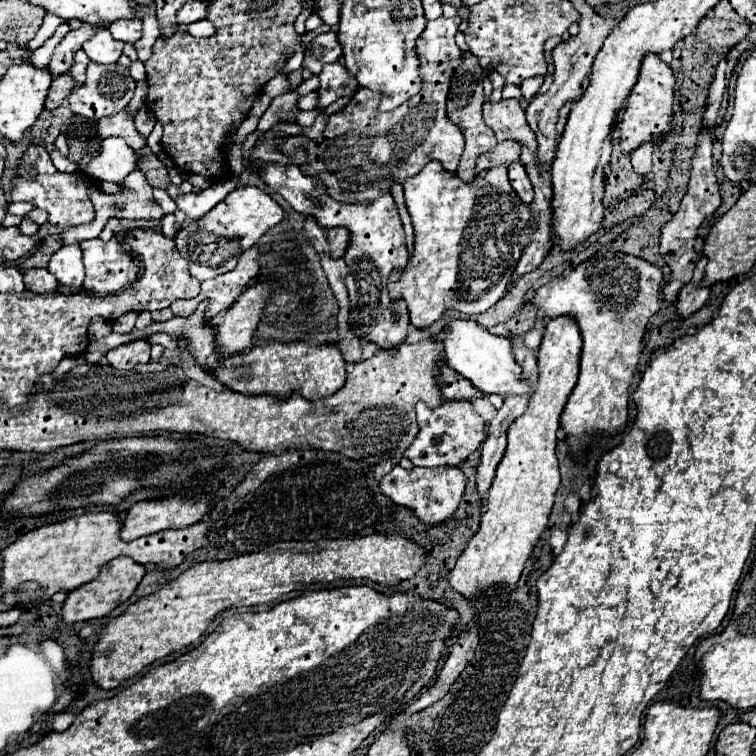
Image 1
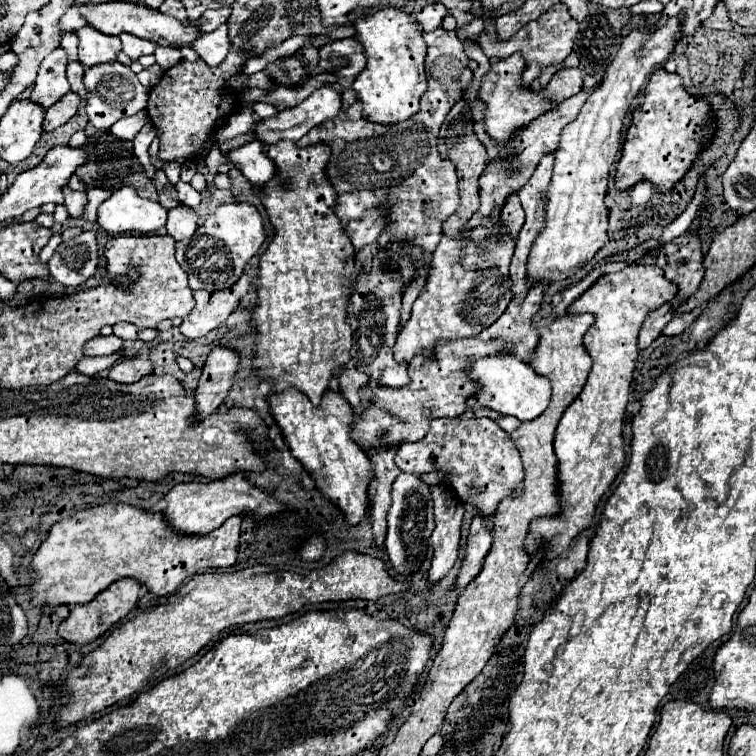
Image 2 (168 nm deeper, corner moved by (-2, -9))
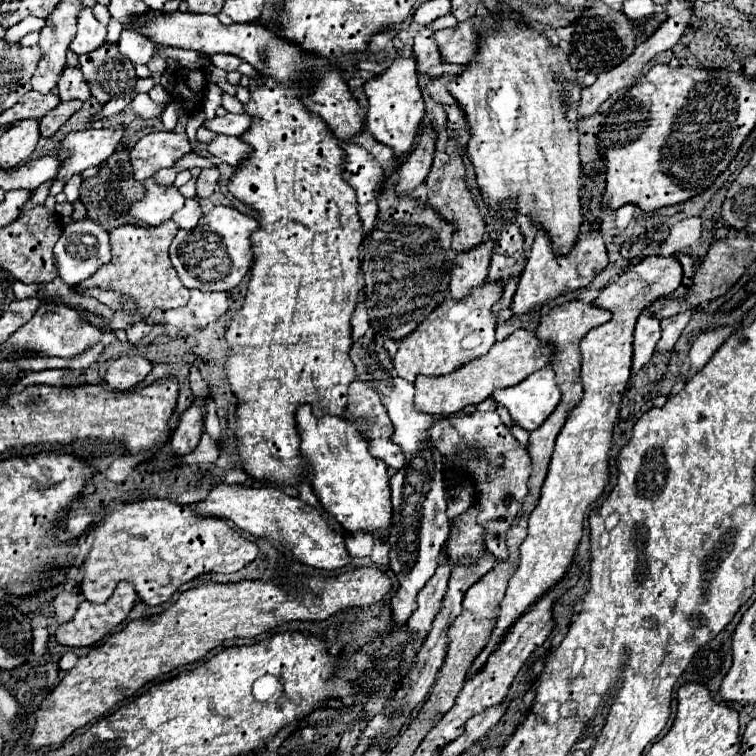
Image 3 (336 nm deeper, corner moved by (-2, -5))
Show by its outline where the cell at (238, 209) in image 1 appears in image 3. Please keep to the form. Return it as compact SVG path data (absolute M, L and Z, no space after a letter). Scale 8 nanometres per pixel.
M217 205L207 211L197 227L181 229L169 247L173 267L187 289L199 291L231 291L249 273L253 265L253 245L249 235L257 229L257 221L233 207Z

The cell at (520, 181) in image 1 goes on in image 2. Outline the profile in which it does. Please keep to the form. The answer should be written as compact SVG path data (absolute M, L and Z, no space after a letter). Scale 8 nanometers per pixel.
M511 193L509 201L505 201L505 209L501 211L501 221L511 235L515 235L515 237L519 235L523 221L525 221L525 211L521 209L521 201L519 201L517 193Z

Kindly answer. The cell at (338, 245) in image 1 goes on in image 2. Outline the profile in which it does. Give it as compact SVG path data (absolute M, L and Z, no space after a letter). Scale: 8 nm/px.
M373 209L367 213L365 219L361 221L349 221L345 227L345 233L349 237L353 247L355 247L355 253L363 251L363 247L371 245L373 241L377 241L381 229L383 229L383 217L385 213L379 211L379 209Z

